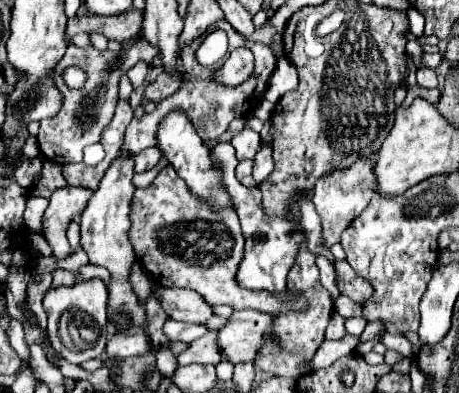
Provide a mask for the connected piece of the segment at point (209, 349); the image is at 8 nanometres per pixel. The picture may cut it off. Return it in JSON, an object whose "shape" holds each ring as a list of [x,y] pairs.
{"shape":[[[209,331],[195,343],[189,343],[189,347],[177,355],[177,365],[183,367],[183,365],[191,365],[191,363],[201,363],[201,365],[221,363],[223,355],[219,355],[213,339],[215,339],[215,331]]]}

